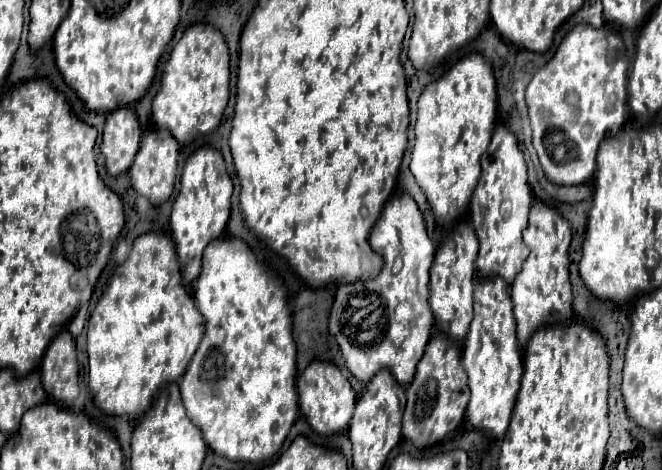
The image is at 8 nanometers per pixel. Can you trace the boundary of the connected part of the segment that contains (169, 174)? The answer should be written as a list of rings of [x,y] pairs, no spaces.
[[[154,129],[150,131],[138,149],[138,155],[128,171],[132,187],[144,195],[152,205],[164,203],[172,191],[174,191],[174,179],[176,179],[176,165],[178,165],[178,141],[168,133],[166,129]]]

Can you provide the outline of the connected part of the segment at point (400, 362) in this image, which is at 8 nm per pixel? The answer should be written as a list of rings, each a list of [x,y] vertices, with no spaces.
[[[400,191],[386,203],[368,243],[382,257],[382,271],[374,279],[338,283],[328,329],[358,381],[368,383],[370,377],[386,367],[406,387],[434,329],[428,305],[428,271],[434,261],[434,243],[428,237],[416,201],[408,193]]]

